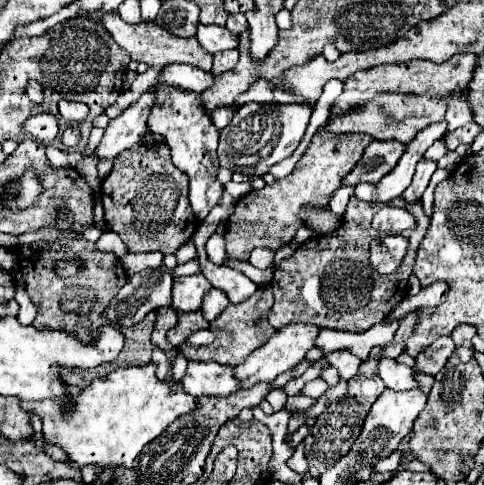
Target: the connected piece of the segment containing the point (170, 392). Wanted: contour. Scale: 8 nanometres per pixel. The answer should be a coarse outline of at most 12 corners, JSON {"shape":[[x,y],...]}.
{"shape":[[156,365],[21,401],[80,469],[132,467],[198,399]]}

